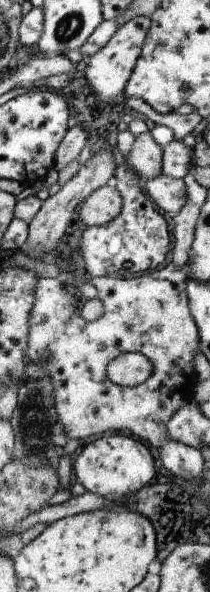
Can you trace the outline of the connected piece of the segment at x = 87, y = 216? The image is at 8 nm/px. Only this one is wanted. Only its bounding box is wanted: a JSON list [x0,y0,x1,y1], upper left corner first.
[78,184,122,228]

